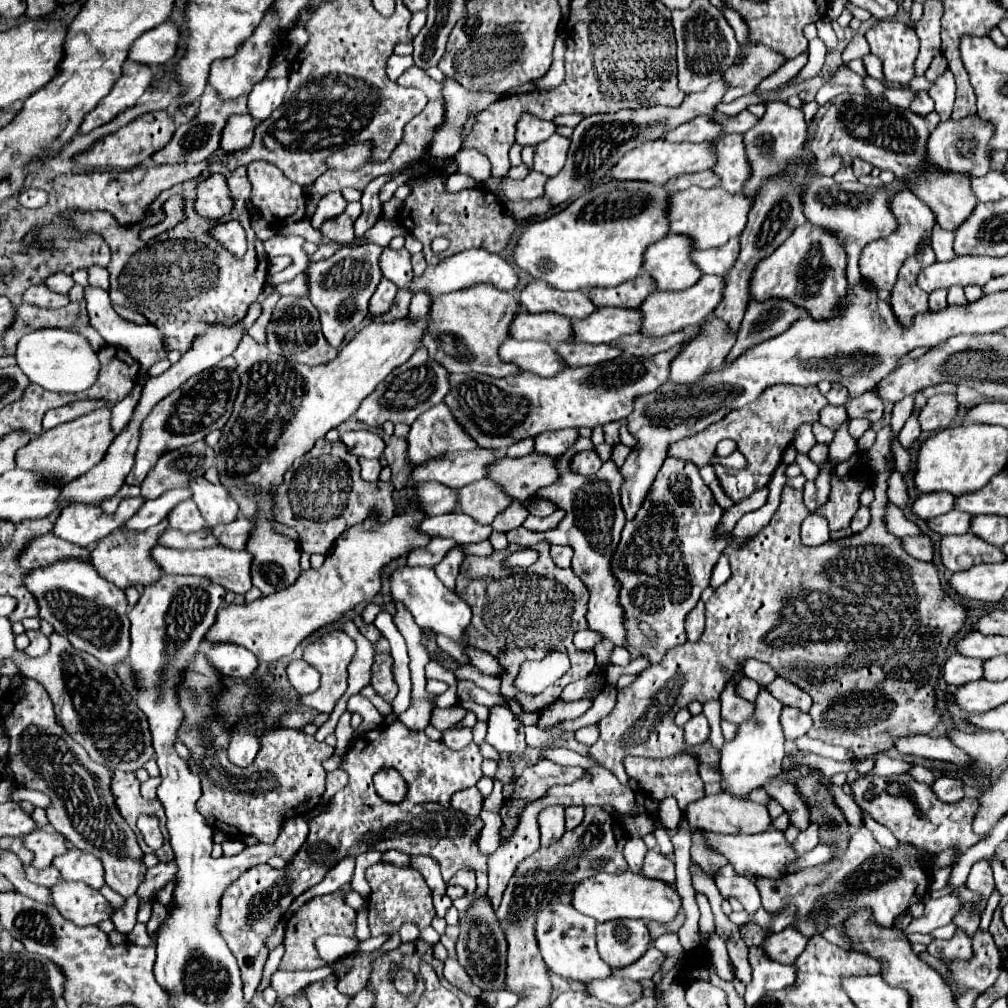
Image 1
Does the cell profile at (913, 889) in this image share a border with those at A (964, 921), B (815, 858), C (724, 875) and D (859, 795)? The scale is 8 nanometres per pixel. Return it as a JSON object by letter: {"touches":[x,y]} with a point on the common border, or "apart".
{"A":"apart","B":{"touches":[810,867]},"C":{"touches":[758,891]},"D":{"touches":[915,845]}}

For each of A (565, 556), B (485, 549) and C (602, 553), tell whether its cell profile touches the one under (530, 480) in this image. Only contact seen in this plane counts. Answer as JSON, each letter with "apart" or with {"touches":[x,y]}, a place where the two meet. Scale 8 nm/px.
{"A":"apart","B":"apart","C":{"touches":[552,482]}}

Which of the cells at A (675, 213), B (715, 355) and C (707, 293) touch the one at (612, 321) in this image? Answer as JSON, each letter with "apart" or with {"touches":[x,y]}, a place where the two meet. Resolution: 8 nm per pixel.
{"A":"apart","B":"apart","C":{"touches":[641,320]}}

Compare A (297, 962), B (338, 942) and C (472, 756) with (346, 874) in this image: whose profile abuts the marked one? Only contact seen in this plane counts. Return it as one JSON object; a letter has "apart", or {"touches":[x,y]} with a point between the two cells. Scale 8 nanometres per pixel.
{"A":{"touches":[310,899]},"B":"apart","C":{"touches":[318,882]}}

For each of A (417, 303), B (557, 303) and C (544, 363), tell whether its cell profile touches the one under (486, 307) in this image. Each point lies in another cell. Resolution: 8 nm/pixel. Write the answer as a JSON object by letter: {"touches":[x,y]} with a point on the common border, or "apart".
{"A":{"touches":[430,307]},"B":{"touches":[518,301]},"C":{"touches":[507,361]}}

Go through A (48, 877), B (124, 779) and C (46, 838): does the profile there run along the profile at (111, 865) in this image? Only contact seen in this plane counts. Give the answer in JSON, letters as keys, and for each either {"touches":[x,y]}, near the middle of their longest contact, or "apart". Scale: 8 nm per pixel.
{"A":"apart","B":{"touches":[117,805]},"C":{"touches":[61,835]}}

